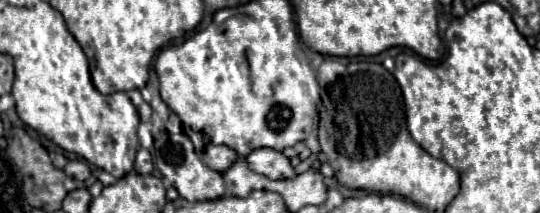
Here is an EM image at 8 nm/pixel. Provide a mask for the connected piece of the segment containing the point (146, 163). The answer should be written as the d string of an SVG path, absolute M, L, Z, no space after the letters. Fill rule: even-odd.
M140 148L138 154L136 154L136 162L134 162L134 170L138 174L152 174L154 170L154 164L152 164L152 156L146 148Z

